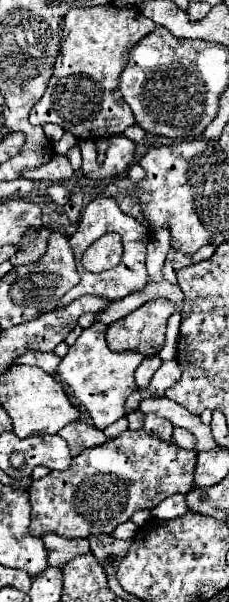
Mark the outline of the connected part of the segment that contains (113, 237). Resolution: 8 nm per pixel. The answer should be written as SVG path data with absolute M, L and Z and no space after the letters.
M110 232L97 239L91 247L85 249L85 255L81 257L81 265L87 271L99 273L117 267L121 261L123 246L121 237L117 233Z

